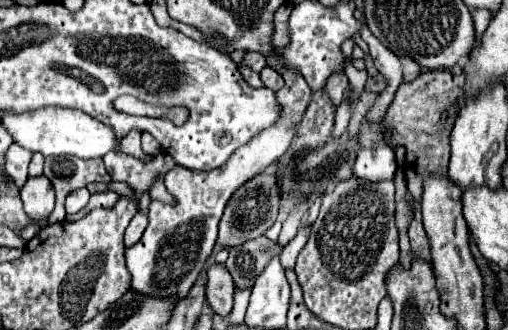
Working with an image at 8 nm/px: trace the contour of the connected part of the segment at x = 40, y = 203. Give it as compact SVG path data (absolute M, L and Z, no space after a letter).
M45 176L27 178L25 186L21 188L21 200L29 216L47 218L55 206L55 194L51 182Z

